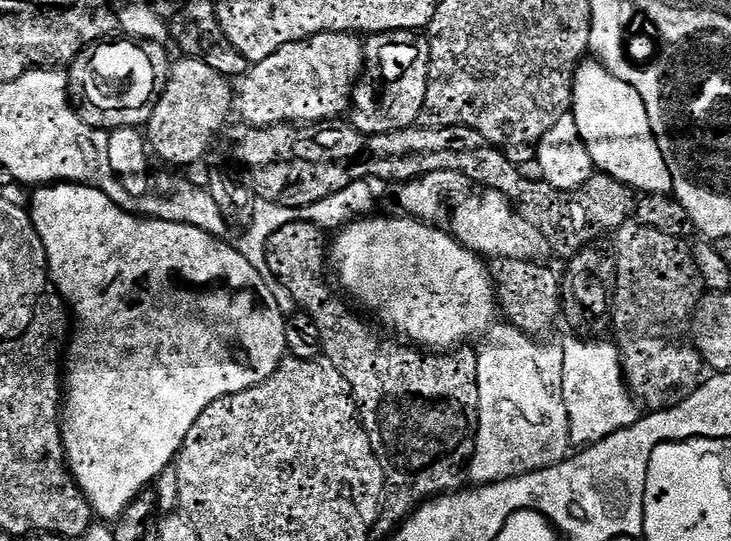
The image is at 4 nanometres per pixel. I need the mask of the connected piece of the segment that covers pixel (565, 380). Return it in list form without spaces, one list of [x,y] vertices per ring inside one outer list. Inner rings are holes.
[[[596,338],[571,339],[563,341],[562,394],[566,398],[572,444],[587,446],[605,440],[618,430],[629,428],[640,419],[642,408],[624,383],[620,353],[611,343],[600,344],[604,342]]]

